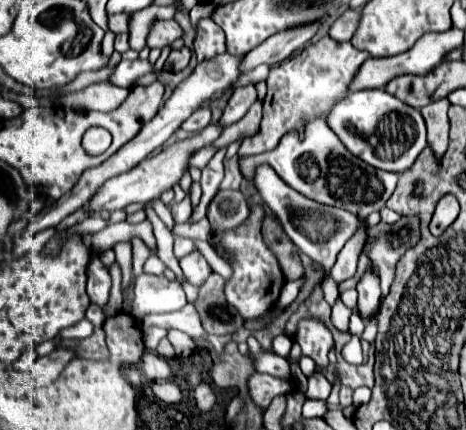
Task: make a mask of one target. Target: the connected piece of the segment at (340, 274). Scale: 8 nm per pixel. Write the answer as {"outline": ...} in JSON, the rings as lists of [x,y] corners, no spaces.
{"outline":[[[366,227],[358,229],[356,237],[352,237],[352,241],[344,245],[342,253],[336,259],[336,265],[332,267],[332,277],[336,283],[342,283],[356,275],[356,263],[358,263],[358,255],[360,255],[364,239],[366,239]]]}

